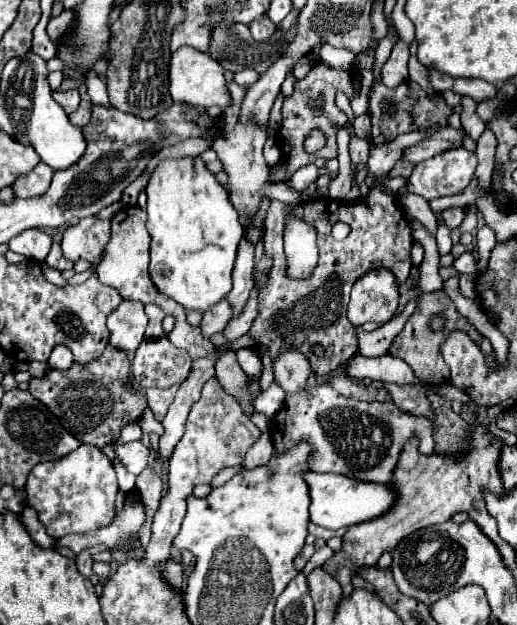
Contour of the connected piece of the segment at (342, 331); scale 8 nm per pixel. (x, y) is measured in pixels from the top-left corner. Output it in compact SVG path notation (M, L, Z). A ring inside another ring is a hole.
M370 189L370 193L356 203L348 203L348 201L338 201L338 199L314 199L314 201L306 201L300 203L296 207L290 207L286 203L280 201L272 201L270 209L266 213L266 229L264 229L264 253L266 257L272 259L272 267L268 269L268 279L266 285L258 291L258 317L254 319L248 335L254 339L254 351L258 353L268 353L272 359L276 359L278 355L282 355L284 351L290 349L298 349L298 351L308 351L310 353L310 345L312 343L320 343L324 347L324 357L310 357L310 365L312 365L312 373L318 377L326 377L338 369L342 369L358 351L358 335L356 335L356 327L352 327L352 323L346 319L346 305L348 305L348 297L350 297L350 289L352 283L366 275L368 271L374 269L390 269L396 277L396 283L402 285L408 275L410 275L410 249L412 249L412 233L410 233L410 225L406 221L406 215L398 203L398 197L394 193L384 193L380 189ZM290 215L296 215L300 219L304 219L306 223L310 223L312 227L316 227L317 244L320 249L320 261L316 265L316 269L312 271L310 277L306 279L292 279L286 275L286 253L284 253L284 231L286 231L286 221ZM336 221L344 221L350 225L350 235L344 241L334 241L330 229Z

